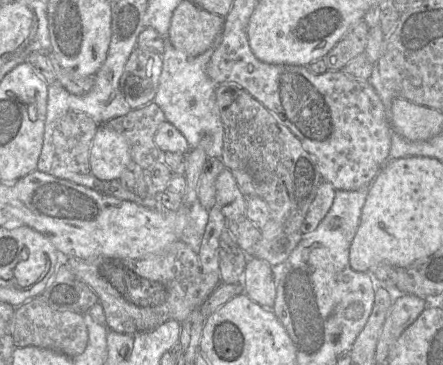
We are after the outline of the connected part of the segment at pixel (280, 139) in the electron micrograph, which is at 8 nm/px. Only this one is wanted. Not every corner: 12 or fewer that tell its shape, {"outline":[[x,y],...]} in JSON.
{"outline":[[238,84],[215,93],[221,161],[269,208],[253,257],[284,263],[323,181],[290,129]]}

